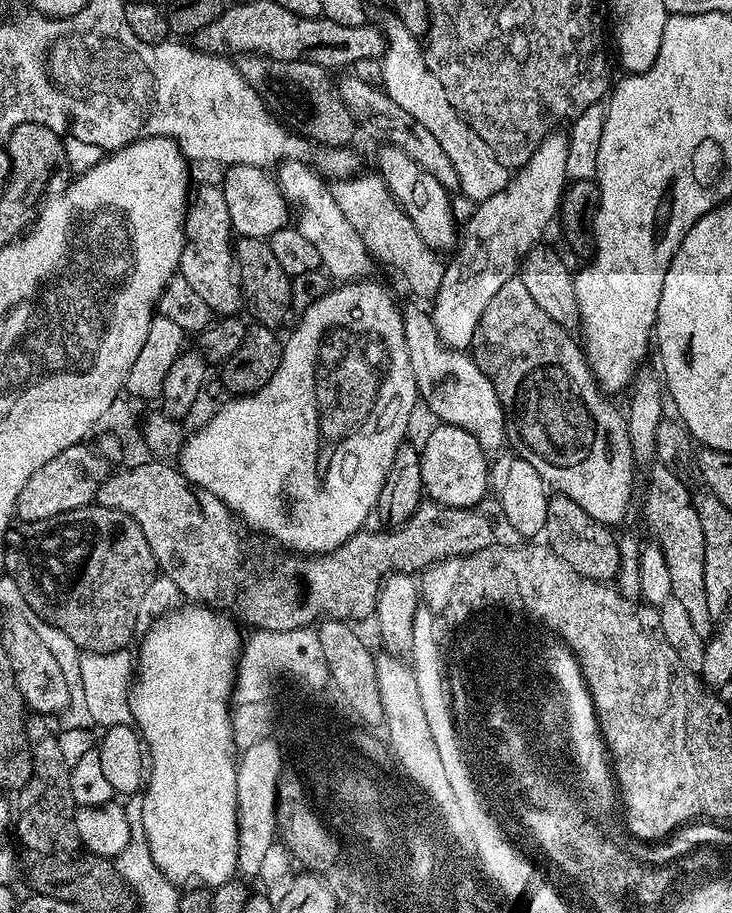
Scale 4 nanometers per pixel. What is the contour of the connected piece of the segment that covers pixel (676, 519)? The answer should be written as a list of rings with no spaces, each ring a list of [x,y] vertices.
[[[656,466],[652,470],[652,477],[648,480],[648,497],[644,500],[644,520],[670,569],[672,599],[686,606],[690,622],[700,636],[711,637],[714,619],[706,603],[706,534],[702,534],[702,521],[698,518],[698,510],[694,510],[686,485],[669,468]]]

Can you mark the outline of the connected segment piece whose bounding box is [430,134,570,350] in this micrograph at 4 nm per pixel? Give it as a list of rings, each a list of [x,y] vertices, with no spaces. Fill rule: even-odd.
[[[553,134],[547,136],[545,140],[540,143],[540,146],[536,153],[530,158],[530,162],[526,162],[523,168],[519,169],[509,179],[507,188],[503,192],[494,194],[490,198],[479,201],[475,205],[476,213],[468,220],[468,225],[463,225],[462,235],[458,240],[458,247],[455,249],[452,261],[447,261],[444,264],[444,273],[442,274],[442,286],[438,286],[434,299],[431,301],[432,308],[430,307],[430,315],[432,317],[432,322],[434,324],[434,329],[437,330],[438,338],[444,343],[446,348],[455,348],[461,350],[468,350],[472,347],[472,339],[474,338],[474,330],[478,330],[478,322],[482,318],[482,313],[486,310],[486,306],[490,306],[491,300],[494,299],[494,294],[498,294],[498,290],[502,290],[502,286],[506,286],[506,282],[517,279],[518,273],[520,271],[521,261],[524,256],[527,255],[533,247],[538,244],[540,235],[548,228],[548,223],[555,221],[557,219],[560,210],[560,201],[564,199],[564,191],[566,185],[569,183],[570,177],[568,174],[568,139],[567,135],[560,136],[561,134]]]

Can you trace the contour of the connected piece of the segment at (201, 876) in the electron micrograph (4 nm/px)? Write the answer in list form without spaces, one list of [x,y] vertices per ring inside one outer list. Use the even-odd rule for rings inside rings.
[[[188,606],[192,608],[180,608],[177,612],[168,612],[148,633],[144,636],[144,641],[140,644],[140,658],[138,654],[138,659],[134,664],[134,679],[131,681],[130,691],[128,693],[128,700],[130,710],[132,711],[131,723],[135,725],[138,729],[143,743],[146,745],[146,760],[150,767],[146,772],[146,791],[143,793],[142,799],[144,805],[142,806],[142,826],[146,830],[146,842],[150,842],[150,854],[154,854],[154,862],[158,866],[158,870],[162,870],[162,874],[166,876],[171,884],[177,886],[207,886],[209,889],[215,890],[219,884],[227,884],[237,875],[238,869],[236,863],[238,862],[238,850],[240,849],[240,818],[236,810],[236,766],[237,760],[237,746],[232,737],[232,715],[230,711],[230,705],[228,702],[233,699],[233,685],[236,683],[237,678],[237,660],[240,656],[241,645],[242,645],[242,632],[240,634],[239,630],[227,620],[227,615],[221,614],[219,611],[213,610],[208,606]]]

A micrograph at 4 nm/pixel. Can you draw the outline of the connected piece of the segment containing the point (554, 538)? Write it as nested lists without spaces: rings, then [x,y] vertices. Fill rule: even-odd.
[[[556,494],[548,501],[543,535],[554,554],[568,562],[579,574],[601,582],[612,582],[620,575],[620,540],[607,524],[598,522],[570,498]]]

